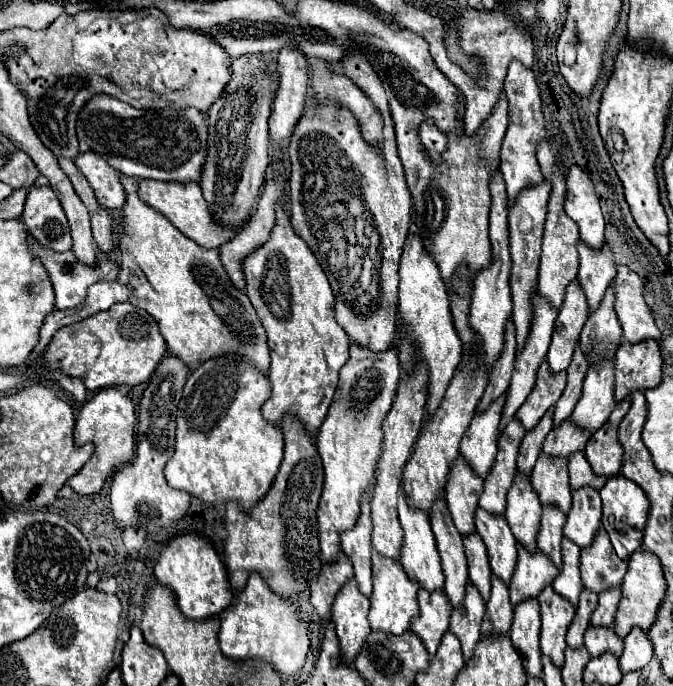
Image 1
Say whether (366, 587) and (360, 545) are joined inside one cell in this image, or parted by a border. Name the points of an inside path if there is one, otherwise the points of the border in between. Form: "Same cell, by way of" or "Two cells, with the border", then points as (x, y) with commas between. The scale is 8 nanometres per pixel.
Same cell, by way of (357, 566)

